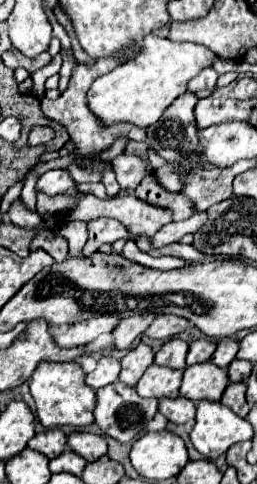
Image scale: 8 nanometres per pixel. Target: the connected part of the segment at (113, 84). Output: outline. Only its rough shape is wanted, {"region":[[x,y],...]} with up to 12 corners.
{"region":[[147,35],[87,93],[105,127],[153,125],[215,61]]}

